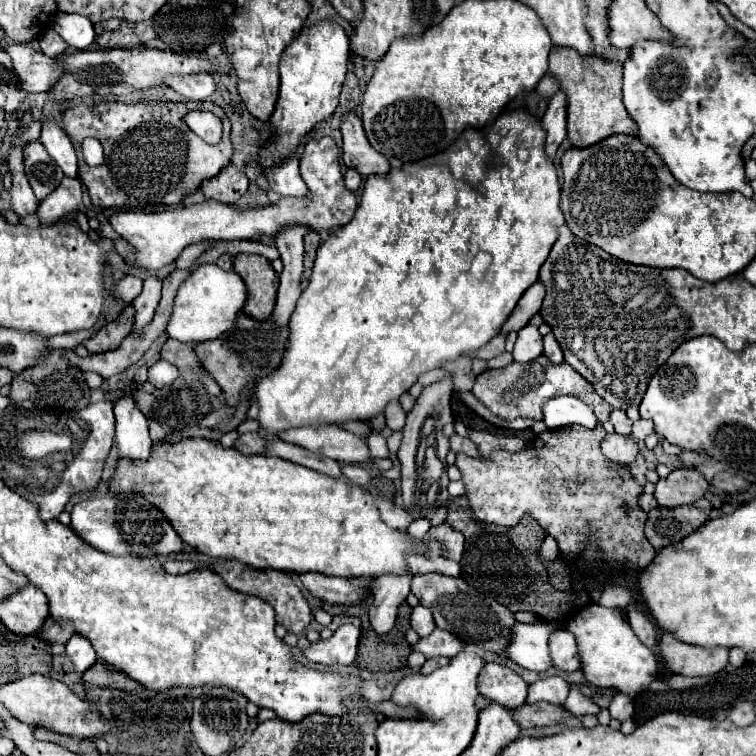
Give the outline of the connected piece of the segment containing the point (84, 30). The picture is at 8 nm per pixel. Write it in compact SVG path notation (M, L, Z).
M56 11L54 17L52 17L52 25L50 25L50 27L52 27L72 49L78 49L78 51L88 49L88 45L96 39L94 25L92 25L92 21L84 19L84 15Z

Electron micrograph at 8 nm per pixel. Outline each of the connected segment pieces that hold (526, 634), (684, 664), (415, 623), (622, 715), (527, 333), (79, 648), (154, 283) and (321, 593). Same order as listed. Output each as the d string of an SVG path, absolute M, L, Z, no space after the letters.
M516 623L512 627L512 637L508 641L508 649L504 649L504 655L528 671L538 673L550 669L548 637L554 629L556 627L550 623Z
M664 633L660 639L660 657L672 673L686 677L714 675L728 663L728 649L704 649L678 641L674 635Z
M414 607L412 611L412 617L410 617L410 623L412 623L412 629L420 635L420 637L426 637L430 635L434 629L436 629L436 623L434 623L434 617L430 613L428 607Z
M618 693L614 695L610 707L608 707L610 715L618 721L626 721L626 719L632 719L634 717L634 705L632 705L632 699L624 693Z
M526 325L518 331L518 339L512 355L516 363L528 363L538 355L542 355L542 335L538 333L538 327Z
M74 633L72 639L66 643L66 655L72 659L76 673L84 673L96 661L96 651L92 649L92 643L78 633Z
M146 277L144 279L144 289L132 303L136 307L134 331L140 333L152 321L154 311L156 311L158 301L160 301L160 289L162 289L162 279L160 277Z
M300 573L302 585L318 599L328 603L358 603L364 597L364 591L350 585L340 577L322 577L320 573Z

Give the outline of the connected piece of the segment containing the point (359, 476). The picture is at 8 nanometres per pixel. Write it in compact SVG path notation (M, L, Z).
M344 463L342 465L342 473L346 477L350 477L352 483L358 483L358 485L366 485L370 481L368 471L364 467L360 467L360 465L348 465L348 463Z

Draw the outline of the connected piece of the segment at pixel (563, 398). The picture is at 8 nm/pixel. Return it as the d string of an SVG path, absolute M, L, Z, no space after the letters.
M560 395L560 397L548 399L542 405L542 413L548 429L558 429L572 423L584 425L588 429L596 427L596 415L592 413L592 409L572 395Z

